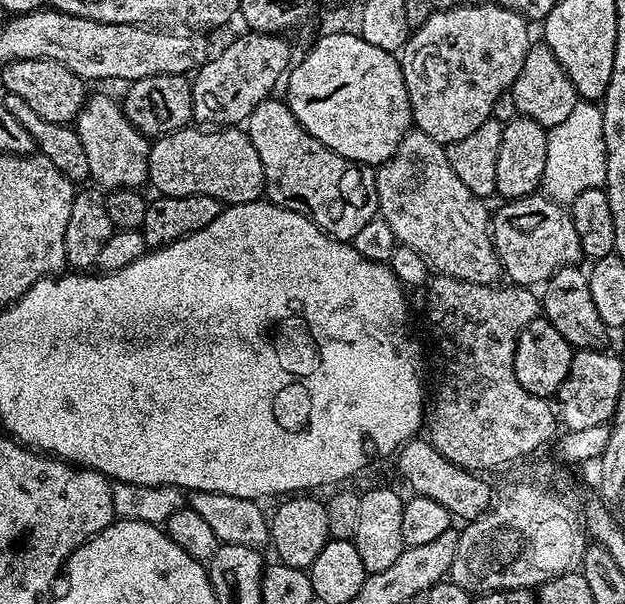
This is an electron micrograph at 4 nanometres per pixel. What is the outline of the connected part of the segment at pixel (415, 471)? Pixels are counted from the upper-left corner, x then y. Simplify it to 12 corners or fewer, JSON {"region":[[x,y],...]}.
{"region":[[425,438],[396,453],[397,472],[458,521],[495,499],[484,475],[453,464]]}

